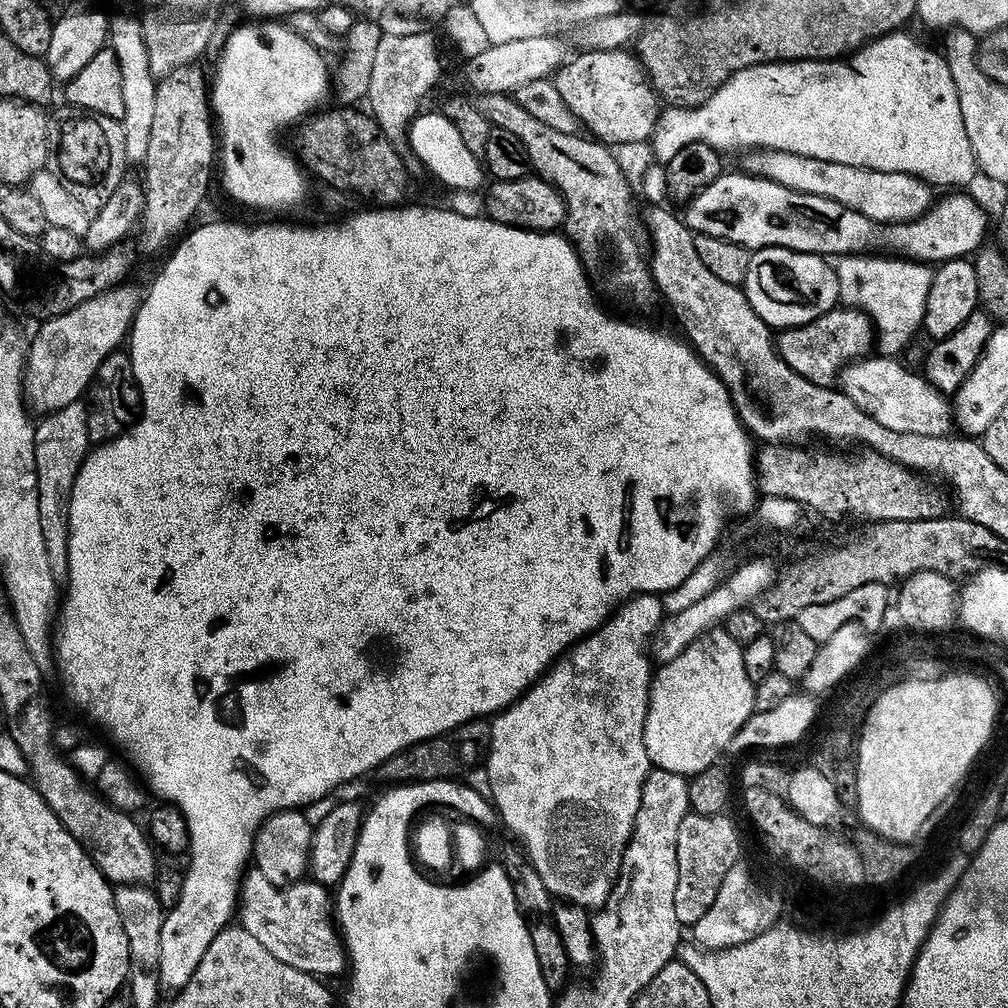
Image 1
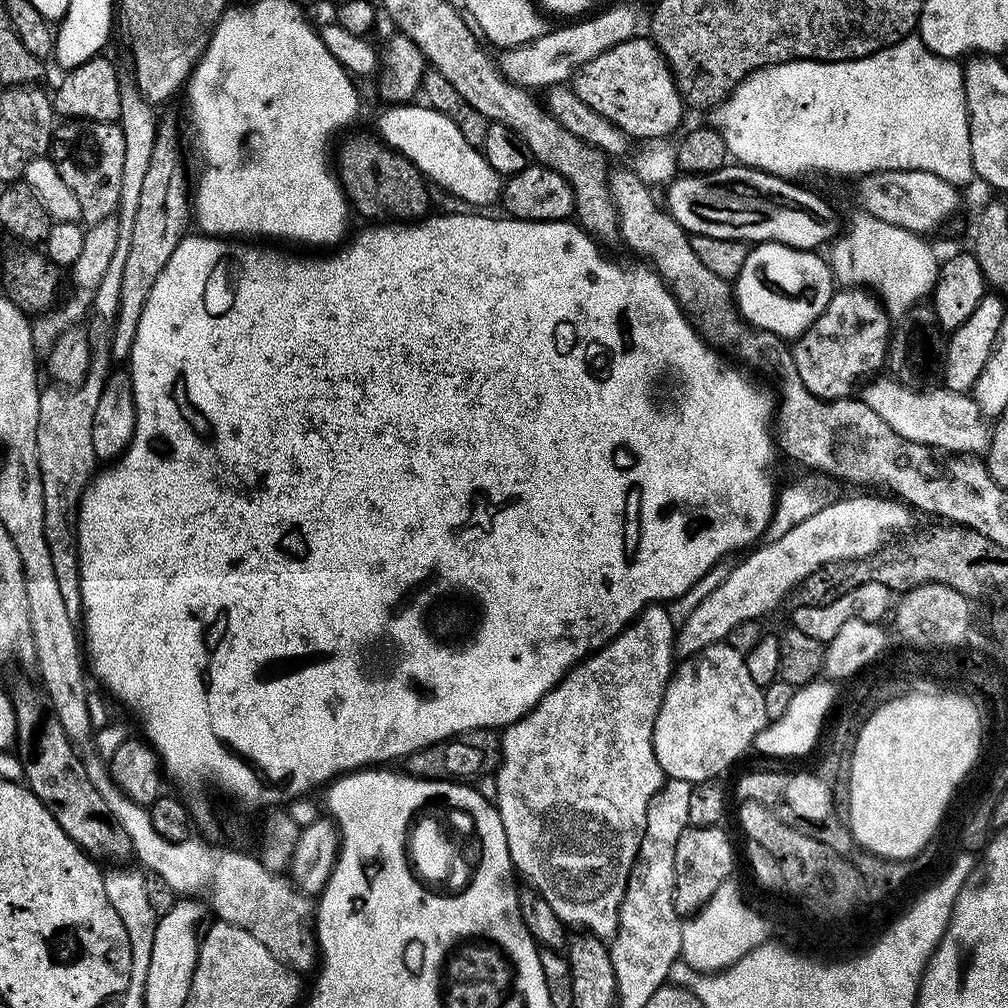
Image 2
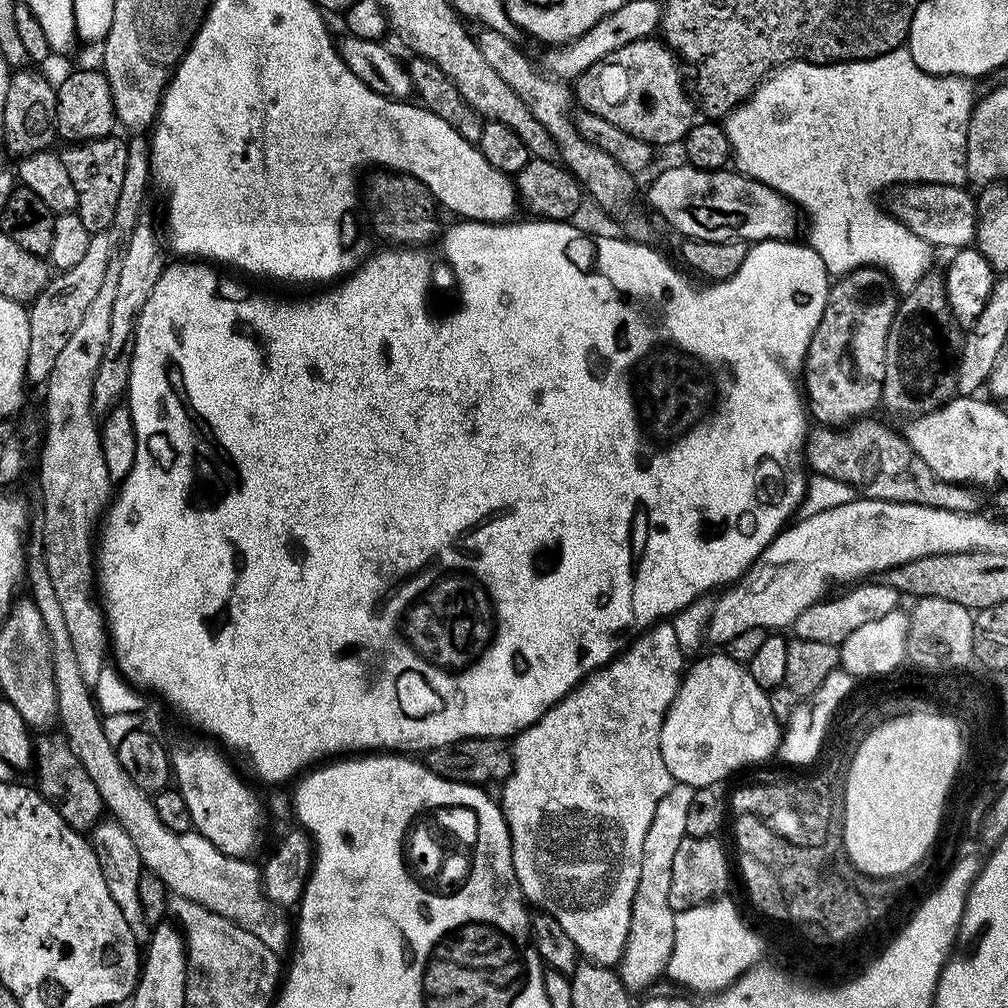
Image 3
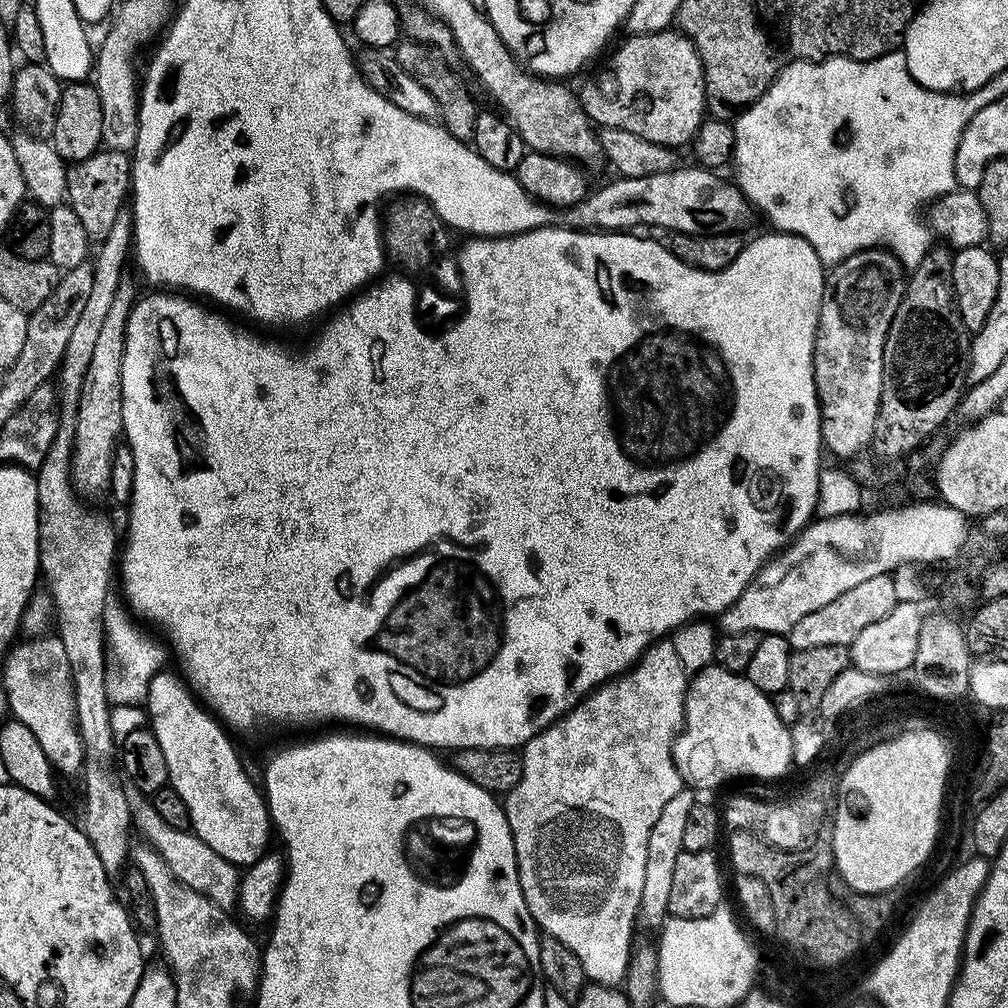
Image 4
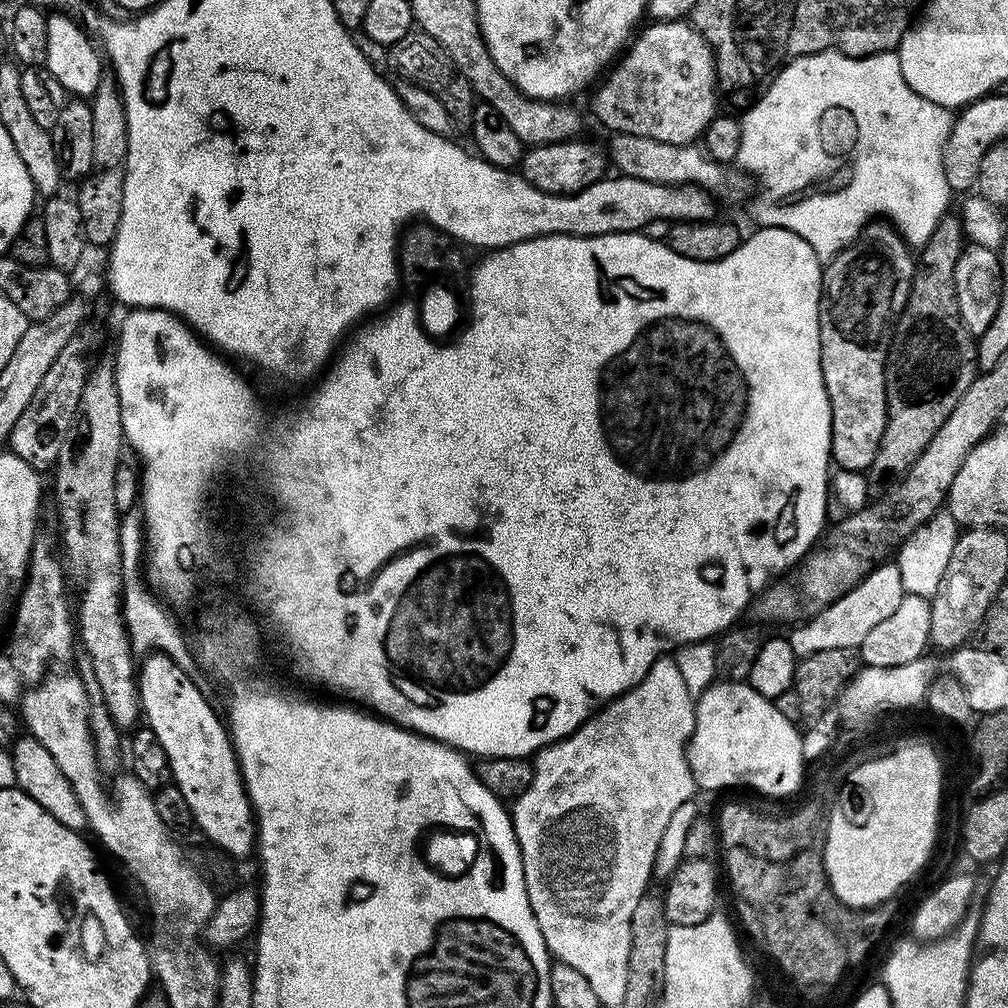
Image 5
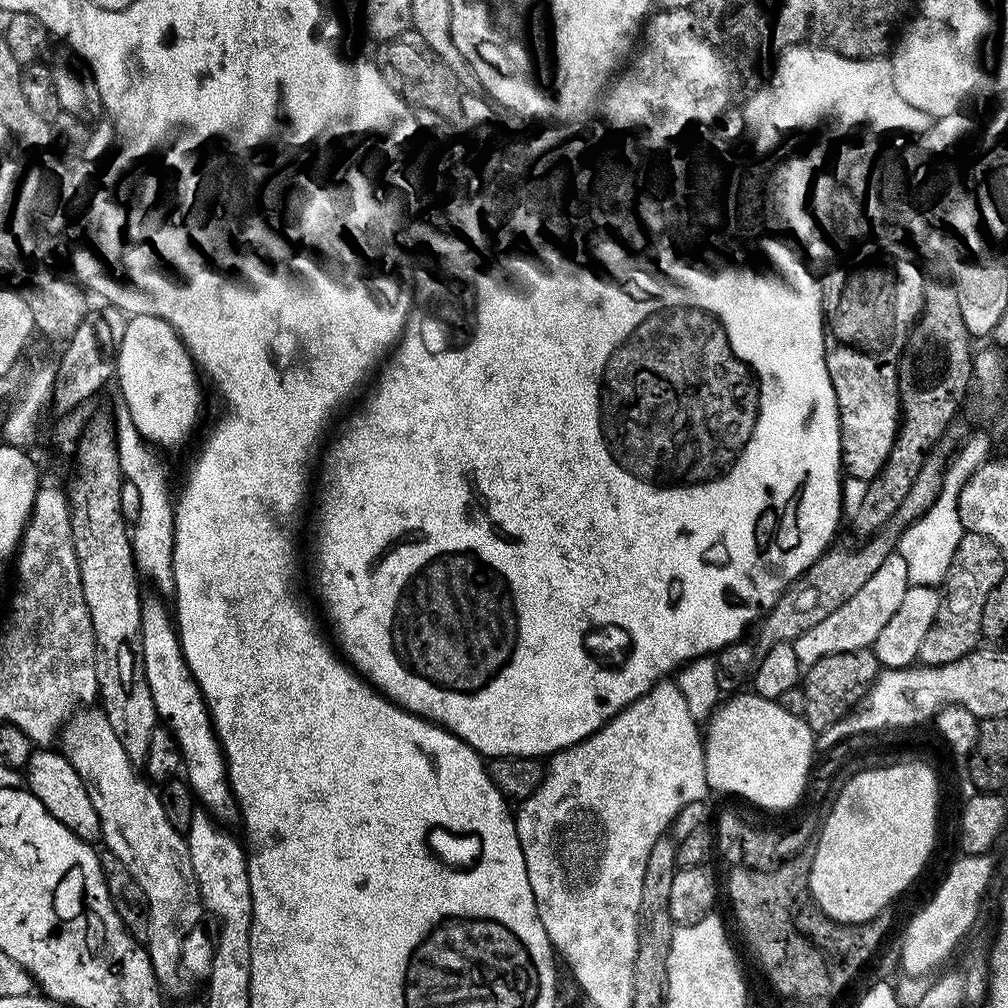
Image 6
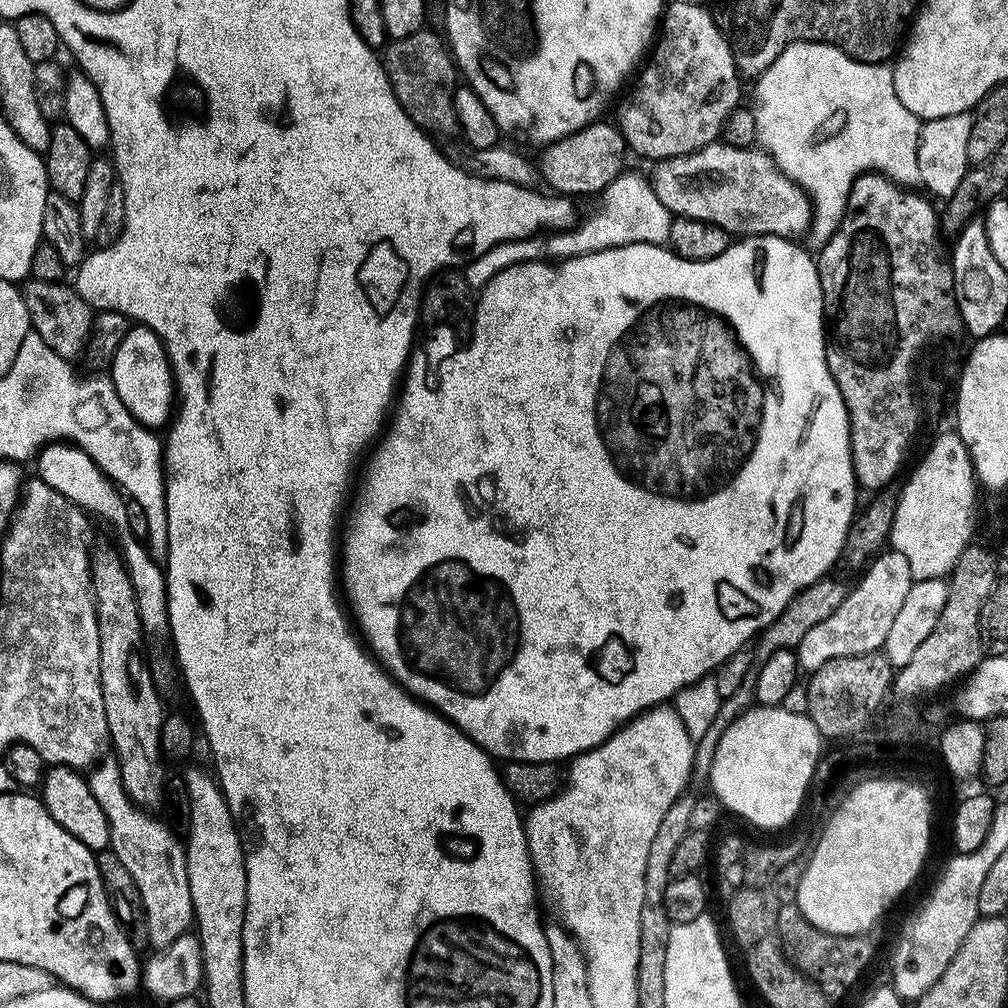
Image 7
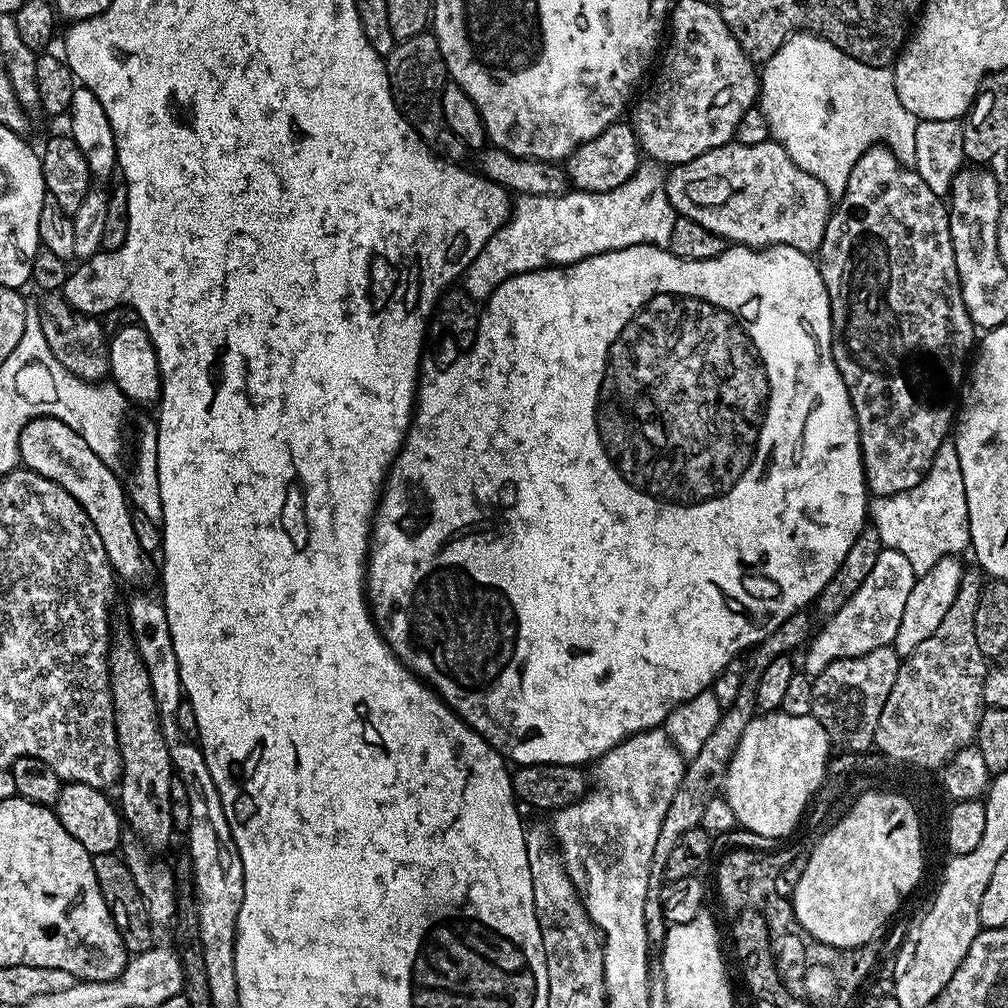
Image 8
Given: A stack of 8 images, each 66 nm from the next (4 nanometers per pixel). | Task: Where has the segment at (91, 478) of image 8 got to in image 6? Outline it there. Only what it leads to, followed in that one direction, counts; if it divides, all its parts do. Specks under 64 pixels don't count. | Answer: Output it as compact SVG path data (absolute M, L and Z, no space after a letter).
M154 598L143 599L140 606L140 636L143 638L143 672L150 686L157 717L170 729L184 759L184 776L199 803L217 819L235 817L236 803L228 783L227 760L212 725L200 688L181 650L179 635L170 612Z

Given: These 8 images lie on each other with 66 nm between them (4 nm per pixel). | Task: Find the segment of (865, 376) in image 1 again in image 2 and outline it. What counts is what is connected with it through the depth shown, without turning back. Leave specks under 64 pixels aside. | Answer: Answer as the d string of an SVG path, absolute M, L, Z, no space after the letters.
M884 374L863 385L862 399L874 414L878 414L878 418L882 418L882 422L886 422L886 426L890 426L890 430L898 430L898 434L910 438L910 442L924 444L941 453L948 452L944 454L987 453L990 428L984 425L986 417L971 395L952 392L943 386L929 392L920 391L924 390L901 384L891 375Z

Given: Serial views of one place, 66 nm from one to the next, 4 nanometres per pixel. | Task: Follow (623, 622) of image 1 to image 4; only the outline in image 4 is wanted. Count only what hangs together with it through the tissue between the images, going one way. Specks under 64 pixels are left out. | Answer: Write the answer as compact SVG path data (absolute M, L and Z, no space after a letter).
M671 639L657 640L640 655L640 659L627 672L615 676L606 684L601 684L595 692L585 696L572 711L555 720L546 730L542 730L522 745L524 758L522 778L518 786L514 786L514 790L507 792L502 800L504 817L508 819L514 838L518 878L532 921L541 933L557 939L573 952L573 956L582 964L587 979L593 984L616 986L627 974L628 961L634 949L632 927L638 924L642 882L646 882L646 846L650 842L650 830L654 830L654 822L658 822L666 802L670 802L670 798L674 798L674 794L678 794L682 787L682 777L672 757L672 747L676 741L676 733L684 726L684 703L688 697L689 683L690 674L683 668Z

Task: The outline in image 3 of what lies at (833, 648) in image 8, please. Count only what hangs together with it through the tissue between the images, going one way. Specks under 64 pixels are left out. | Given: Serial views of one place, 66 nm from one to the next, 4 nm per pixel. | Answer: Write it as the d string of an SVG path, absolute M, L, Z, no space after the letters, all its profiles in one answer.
M872 582L857 583L855 586L844 590L849 590L849 592L844 592L841 596L834 597L835 595L833 595L831 598L822 599L814 606L802 610L802 614L798 614L798 618L792 623L791 627L795 639L809 640L810 642L830 642L839 646L843 640L850 638L850 634L854 634L854 630L858 630L858 626L866 626L866 622L878 622L878 618L883 618L885 614L897 611L899 604L896 603L902 600L901 593L890 587L886 582L880 582L880 584L868 583Z

